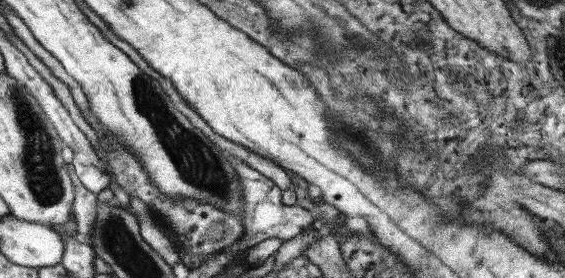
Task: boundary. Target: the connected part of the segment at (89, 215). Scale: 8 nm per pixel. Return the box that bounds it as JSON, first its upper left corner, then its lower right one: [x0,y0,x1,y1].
[66,163,96,243]

